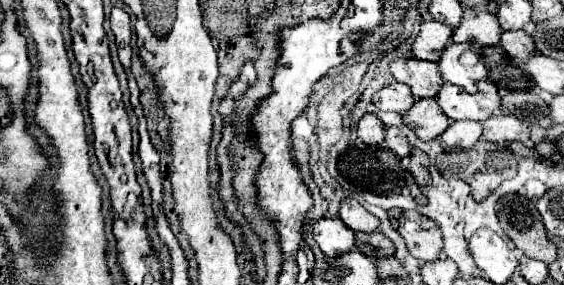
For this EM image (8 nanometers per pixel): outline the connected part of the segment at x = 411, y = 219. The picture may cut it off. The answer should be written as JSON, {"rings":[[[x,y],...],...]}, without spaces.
{"rings":[[[405,210],[399,216],[399,234],[405,238],[409,252],[421,262],[435,262],[443,250],[441,230],[431,218],[417,210]]]}

